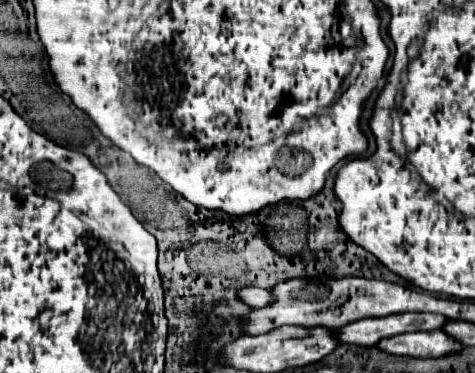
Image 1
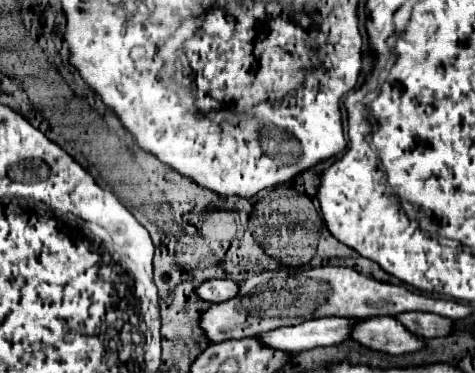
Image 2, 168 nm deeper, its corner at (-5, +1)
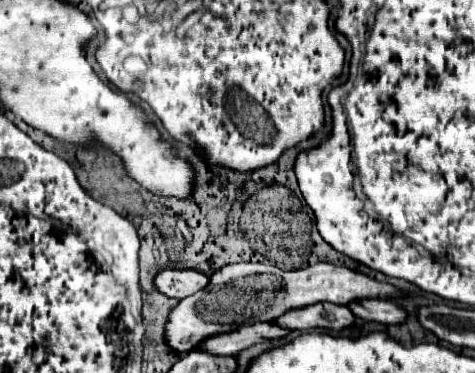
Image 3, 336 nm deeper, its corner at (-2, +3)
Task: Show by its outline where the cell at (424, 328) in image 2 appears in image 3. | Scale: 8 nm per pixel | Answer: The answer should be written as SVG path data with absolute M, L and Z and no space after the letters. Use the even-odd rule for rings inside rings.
M373 298L357 300L349 304L349 308L353 310L355 316L363 320L375 320L381 324L403 324L407 320L407 312L391 300L373 300Z

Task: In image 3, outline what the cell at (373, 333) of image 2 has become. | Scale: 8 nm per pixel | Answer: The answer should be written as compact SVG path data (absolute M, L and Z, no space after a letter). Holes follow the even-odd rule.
M313 304L309 308L301 308L295 312L287 312L281 316L275 324L281 328L291 328L291 330L333 330L341 332L345 328L351 328L355 324L353 312L349 312L347 306L337 306L337 304Z

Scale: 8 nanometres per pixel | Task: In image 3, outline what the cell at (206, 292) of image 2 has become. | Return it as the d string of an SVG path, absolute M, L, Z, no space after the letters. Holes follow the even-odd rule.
M163 270L157 274L155 284L165 296L183 300L185 296L193 296L205 288L205 284L209 284L209 276L197 270Z

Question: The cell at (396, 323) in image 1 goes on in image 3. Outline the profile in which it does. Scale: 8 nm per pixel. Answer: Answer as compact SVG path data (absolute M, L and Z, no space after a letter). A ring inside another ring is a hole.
M261 322L261 324L251 324L251 326L241 326L237 330L225 332L225 334L217 334L207 338L199 350L209 352L209 354L239 354L241 350L259 344L259 342L267 342L273 338L285 338L289 334L289 330L283 330L281 326L273 324L273 322Z

